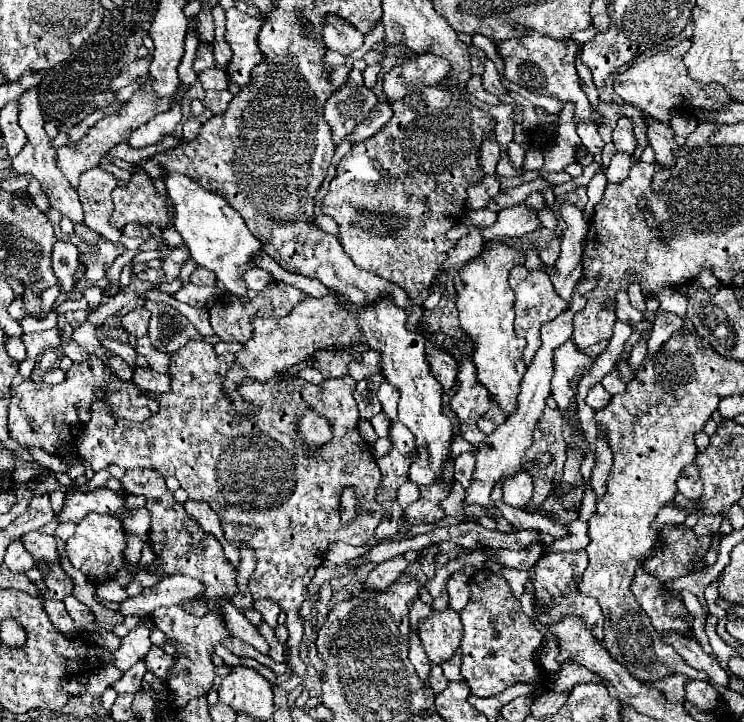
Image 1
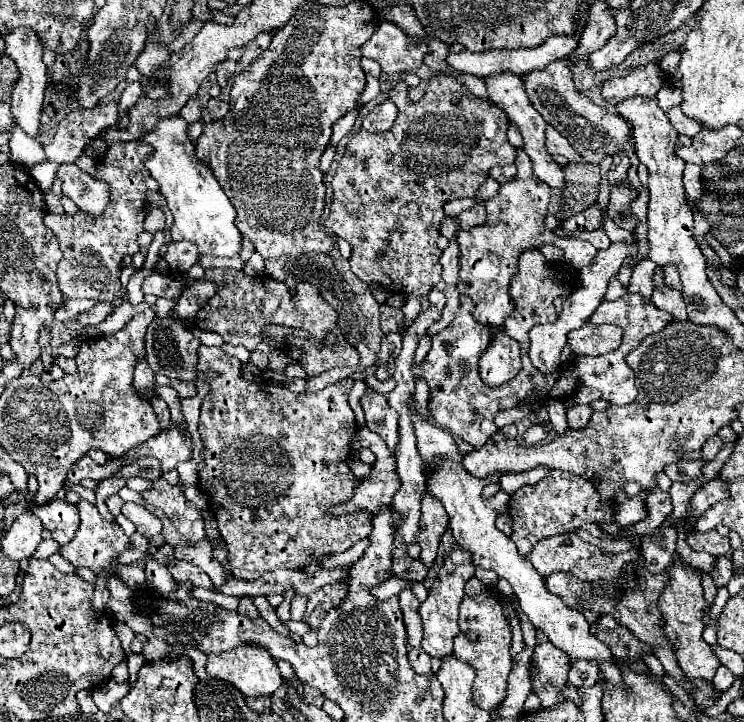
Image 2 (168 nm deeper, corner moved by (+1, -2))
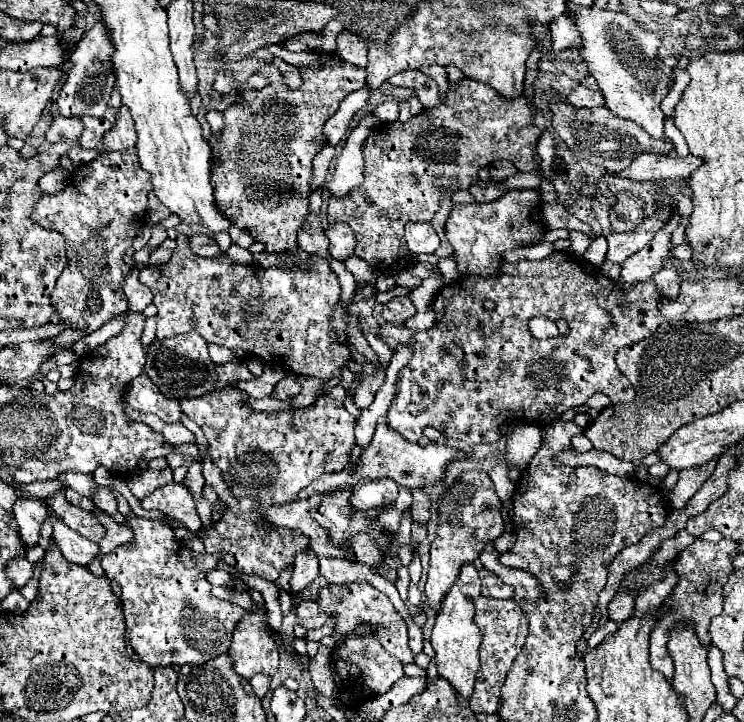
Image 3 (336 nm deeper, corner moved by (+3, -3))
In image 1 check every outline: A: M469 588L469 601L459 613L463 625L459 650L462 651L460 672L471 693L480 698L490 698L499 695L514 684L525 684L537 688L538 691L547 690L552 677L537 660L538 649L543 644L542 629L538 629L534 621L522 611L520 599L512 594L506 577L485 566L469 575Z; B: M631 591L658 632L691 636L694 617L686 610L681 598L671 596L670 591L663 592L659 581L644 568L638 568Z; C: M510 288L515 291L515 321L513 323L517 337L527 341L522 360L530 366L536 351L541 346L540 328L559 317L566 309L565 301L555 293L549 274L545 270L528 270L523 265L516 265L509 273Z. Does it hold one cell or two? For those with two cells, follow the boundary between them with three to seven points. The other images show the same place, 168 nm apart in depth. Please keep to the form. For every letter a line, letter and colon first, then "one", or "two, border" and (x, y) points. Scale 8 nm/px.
A: one
B: one
C: one

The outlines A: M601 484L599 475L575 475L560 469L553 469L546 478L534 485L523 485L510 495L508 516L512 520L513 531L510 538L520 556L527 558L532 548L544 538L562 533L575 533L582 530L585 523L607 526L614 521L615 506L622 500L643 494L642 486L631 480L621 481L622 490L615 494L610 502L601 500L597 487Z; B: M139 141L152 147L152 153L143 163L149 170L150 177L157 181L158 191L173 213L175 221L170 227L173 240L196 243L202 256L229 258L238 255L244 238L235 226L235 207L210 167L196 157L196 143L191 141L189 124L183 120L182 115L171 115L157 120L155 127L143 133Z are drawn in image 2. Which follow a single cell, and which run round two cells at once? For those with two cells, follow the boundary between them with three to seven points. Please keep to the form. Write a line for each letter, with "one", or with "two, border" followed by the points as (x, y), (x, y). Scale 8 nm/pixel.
A: one
B: one

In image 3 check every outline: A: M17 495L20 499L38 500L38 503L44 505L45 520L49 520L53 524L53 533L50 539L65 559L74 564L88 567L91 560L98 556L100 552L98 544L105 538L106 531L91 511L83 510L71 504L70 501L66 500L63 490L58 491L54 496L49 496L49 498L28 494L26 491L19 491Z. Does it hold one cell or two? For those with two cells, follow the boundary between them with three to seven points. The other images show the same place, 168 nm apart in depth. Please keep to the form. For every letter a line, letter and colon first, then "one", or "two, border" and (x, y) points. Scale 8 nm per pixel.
A: two, border (46, 498), (47, 504), (60, 519), (97, 545)

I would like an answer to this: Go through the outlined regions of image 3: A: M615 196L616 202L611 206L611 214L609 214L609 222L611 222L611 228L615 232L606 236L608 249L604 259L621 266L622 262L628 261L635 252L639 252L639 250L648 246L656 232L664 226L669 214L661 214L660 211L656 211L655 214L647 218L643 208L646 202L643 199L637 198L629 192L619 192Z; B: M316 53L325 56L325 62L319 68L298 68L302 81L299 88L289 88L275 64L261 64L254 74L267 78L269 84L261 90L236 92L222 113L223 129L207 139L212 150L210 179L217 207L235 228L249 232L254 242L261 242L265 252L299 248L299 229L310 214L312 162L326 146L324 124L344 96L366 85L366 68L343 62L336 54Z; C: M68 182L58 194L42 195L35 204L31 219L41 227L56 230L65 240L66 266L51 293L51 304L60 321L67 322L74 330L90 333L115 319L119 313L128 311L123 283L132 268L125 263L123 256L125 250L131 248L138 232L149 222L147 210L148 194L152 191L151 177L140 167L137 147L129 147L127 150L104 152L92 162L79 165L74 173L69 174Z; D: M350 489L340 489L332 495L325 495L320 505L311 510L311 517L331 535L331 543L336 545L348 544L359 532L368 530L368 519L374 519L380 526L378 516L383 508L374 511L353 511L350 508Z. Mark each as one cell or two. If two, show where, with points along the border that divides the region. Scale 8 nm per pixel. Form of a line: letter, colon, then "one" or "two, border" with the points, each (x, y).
A: two, border (645, 216), (632, 229), (615, 232)
B: one
C: one
D: one

